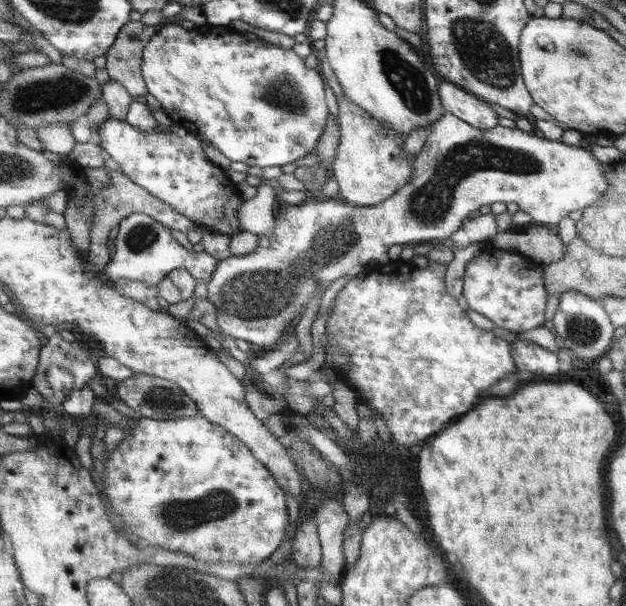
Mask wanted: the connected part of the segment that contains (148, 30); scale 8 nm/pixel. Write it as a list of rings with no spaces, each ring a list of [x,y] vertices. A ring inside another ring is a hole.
[[[130,20],[122,26],[105,53],[106,71],[112,80],[126,87],[130,96],[146,96],[149,91],[141,74],[142,54],[159,27]]]

